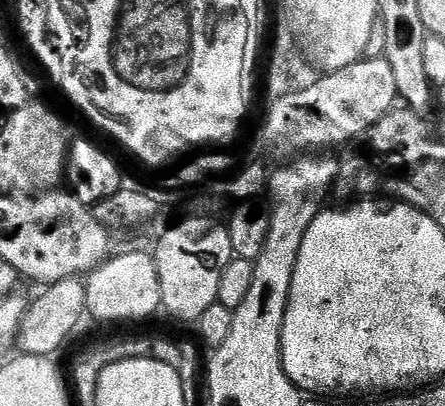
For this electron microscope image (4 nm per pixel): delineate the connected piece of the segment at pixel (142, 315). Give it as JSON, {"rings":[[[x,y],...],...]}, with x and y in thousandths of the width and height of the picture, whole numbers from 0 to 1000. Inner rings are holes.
{"rings":[[[281,618],[274,628],[256,626],[236,640],[225,658],[202,667],[189,690],[191,764],[211,776],[227,796],[281,796],[288,786],[335,786],[351,766],[364,764],[357,722],[357,663],[348,653],[342,626],[326,618]]]}

